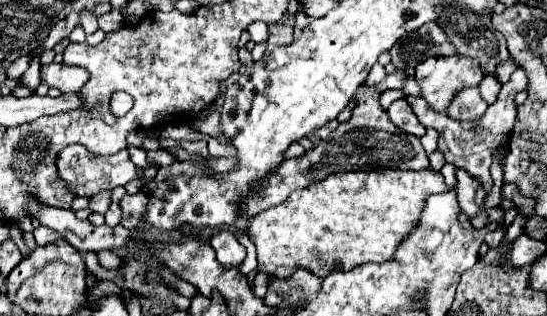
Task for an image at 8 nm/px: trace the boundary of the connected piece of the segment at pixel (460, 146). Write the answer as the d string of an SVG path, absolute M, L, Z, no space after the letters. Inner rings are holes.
M517 67L515 73L511 75L511 79L501 87L501 91L497 95L497 101L493 105L489 105L487 113L477 123L455 121L455 119L447 117L447 113L433 113L433 109L429 109L429 105L425 105L425 99L421 99L421 97L407 97L407 101L411 103L413 111L417 113L419 121L425 127L433 127L433 129L439 131L439 147L437 149L445 155L445 161L453 163L459 169L469 171L475 177L479 177L485 191L489 193L493 189L493 179L491 179L491 173L489 173L489 167L491 167L491 161L493 161L491 159L493 149L499 147L503 141L509 141L509 137L513 133L515 117L517 117L515 95L527 87L527 81L529 81L529 77L527 77L525 69Z

